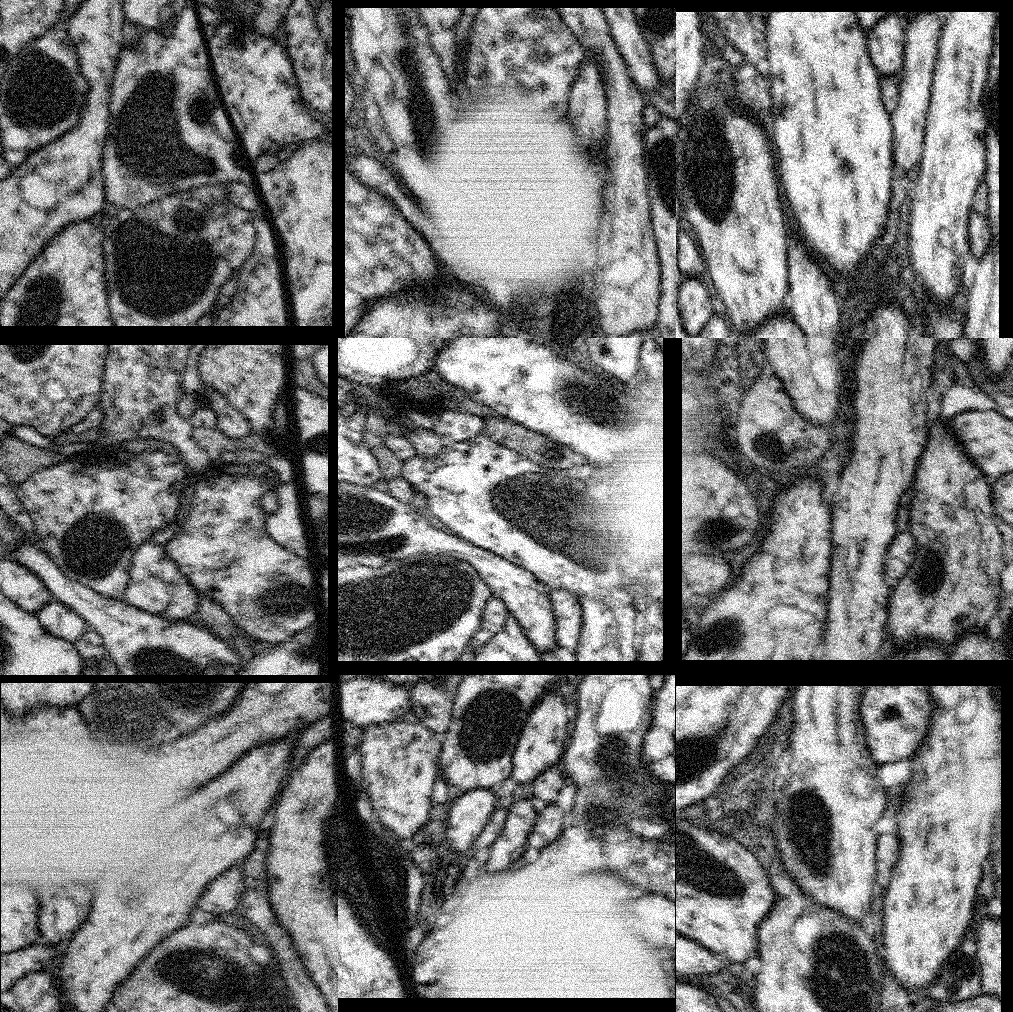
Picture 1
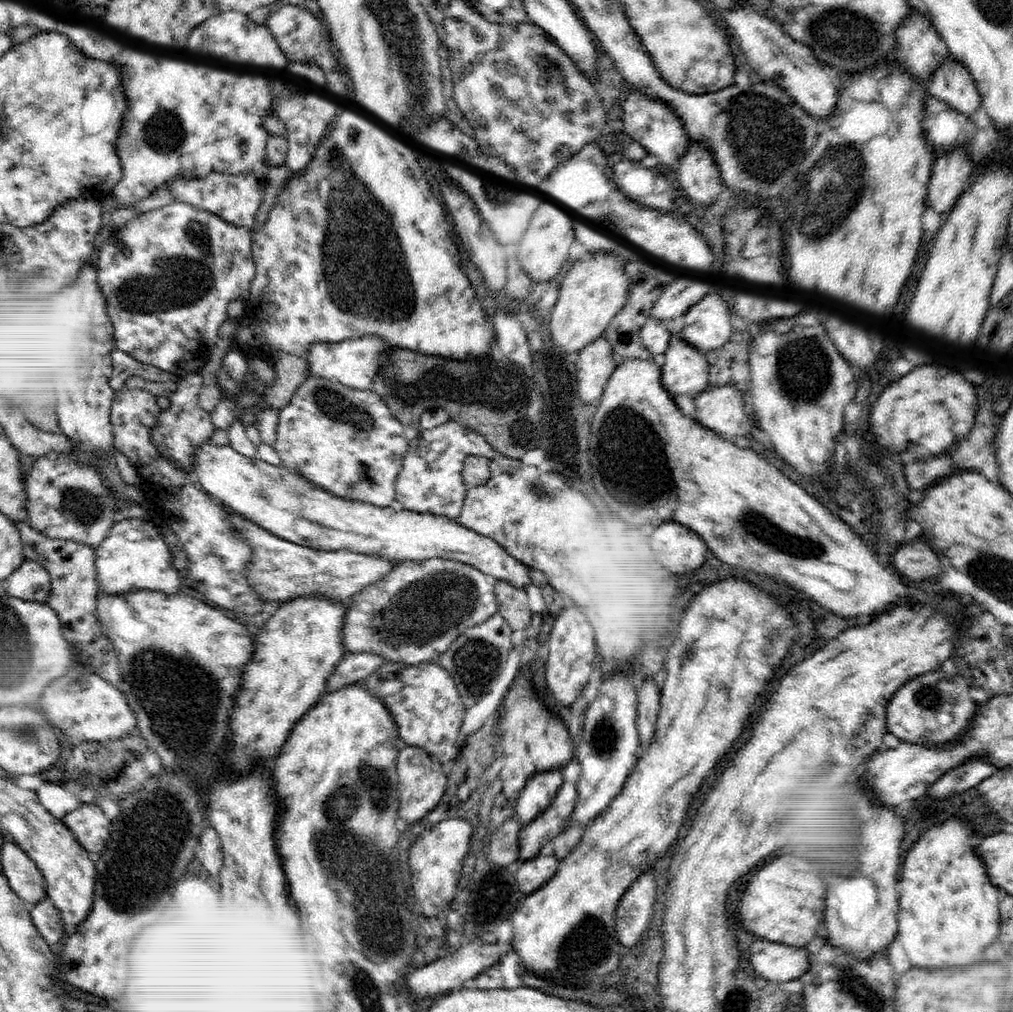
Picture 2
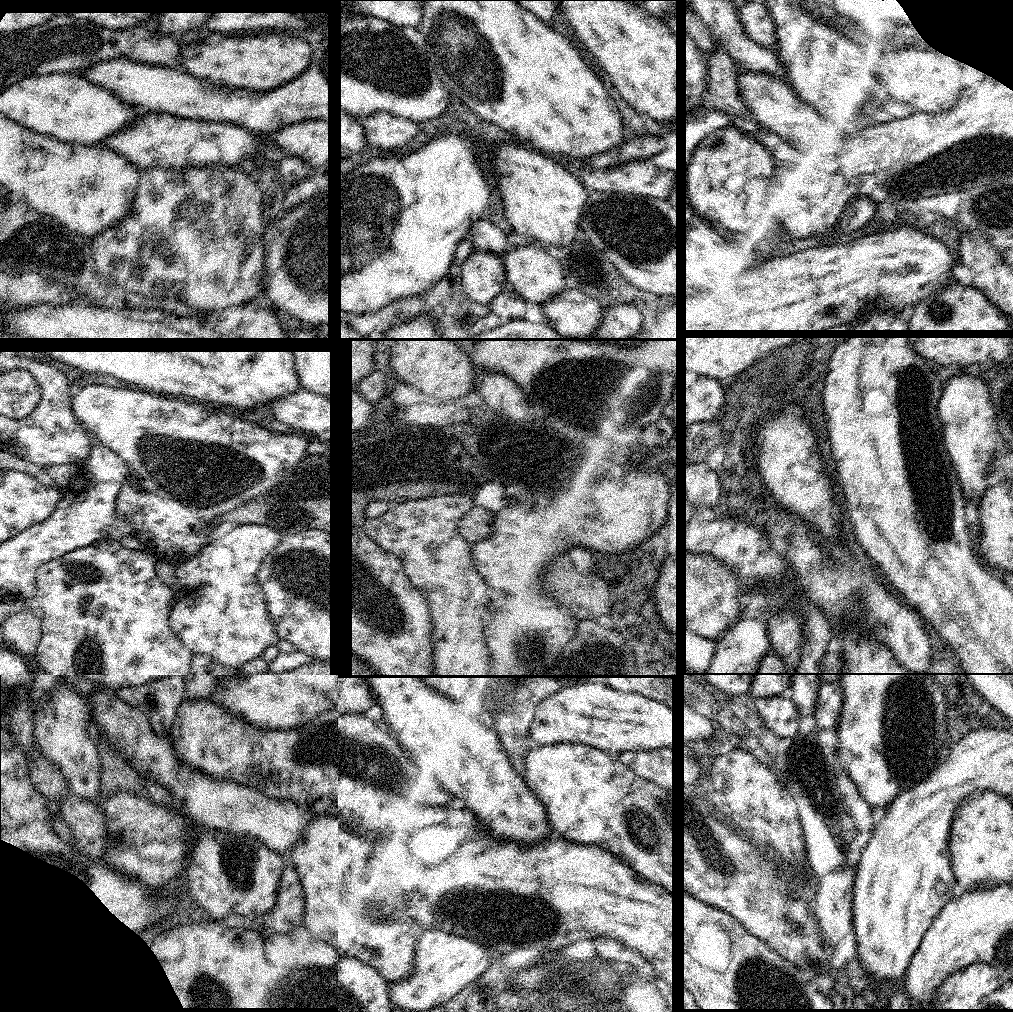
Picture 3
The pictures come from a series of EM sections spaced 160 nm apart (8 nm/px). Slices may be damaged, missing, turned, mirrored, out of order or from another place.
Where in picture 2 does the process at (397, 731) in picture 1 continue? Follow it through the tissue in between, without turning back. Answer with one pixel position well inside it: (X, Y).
(421, 783)

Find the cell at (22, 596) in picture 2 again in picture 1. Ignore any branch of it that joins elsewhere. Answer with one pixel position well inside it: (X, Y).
(59, 619)

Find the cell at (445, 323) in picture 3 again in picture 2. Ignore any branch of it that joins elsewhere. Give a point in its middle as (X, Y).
(649, 281)

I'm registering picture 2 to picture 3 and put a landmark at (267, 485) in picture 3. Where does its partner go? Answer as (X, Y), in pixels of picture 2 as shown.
(395, 330)

